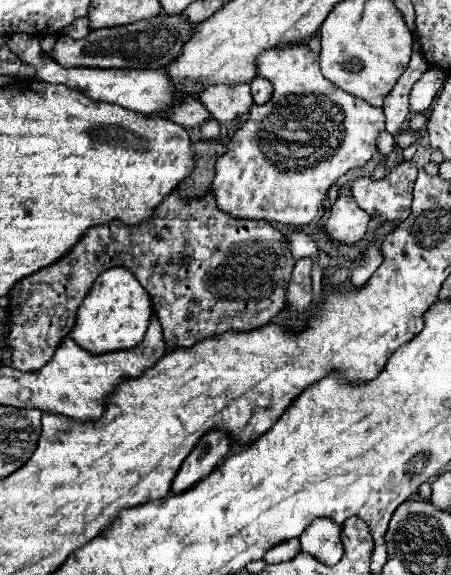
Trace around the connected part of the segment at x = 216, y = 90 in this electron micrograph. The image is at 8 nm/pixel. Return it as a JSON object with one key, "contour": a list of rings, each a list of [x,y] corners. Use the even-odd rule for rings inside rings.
{"contour":[[[246,83],[230,87],[230,85],[212,85],[202,91],[202,95],[196,97],[208,113],[216,121],[234,121],[240,115],[248,113],[254,105],[250,87]]]}

